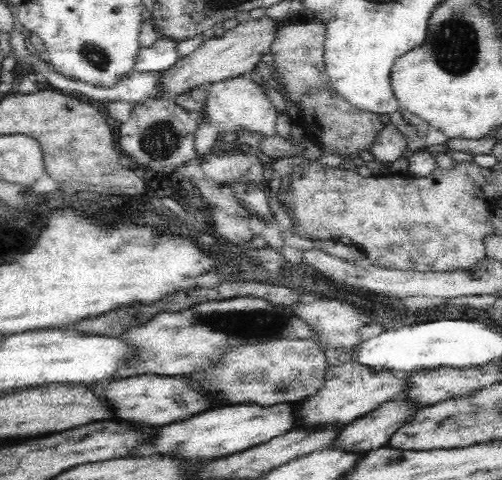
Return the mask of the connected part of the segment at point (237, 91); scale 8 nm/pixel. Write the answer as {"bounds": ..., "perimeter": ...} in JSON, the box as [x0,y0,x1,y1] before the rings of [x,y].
{"bounds":[194,75,277,158],"perimeter":[[[249,75],[241,78],[225,79],[221,82],[210,83],[204,86],[206,89],[205,106],[203,112],[207,112],[207,124],[199,124],[197,132],[194,134],[196,155],[200,158],[211,156],[217,151],[217,142],[222,144],[228,141],[222,139],[221,134],[227,132],[237,132],[237,130],[251,130],[259,132],[263,136],[273,136],[277,134],[275,130],[275,120],[277,120],[277,110],[268,99],[267,88],[263,83],[257,86],[255,82],[249,80]]]}

